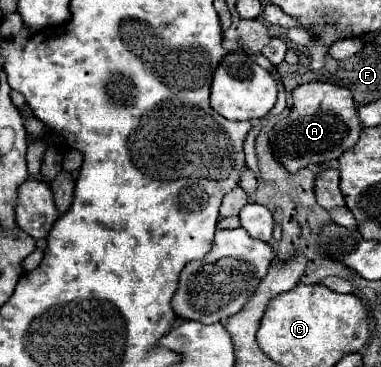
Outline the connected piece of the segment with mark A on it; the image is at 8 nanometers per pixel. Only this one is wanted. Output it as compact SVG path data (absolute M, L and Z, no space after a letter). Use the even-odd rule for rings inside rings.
M310 82L294 88L292 98L294 106L290 116L280 120L270 132L270 146L288 172L294 174L308 164L332 164L340 156L342 140L348 134L352 138L352 146L356 144L362 132L362 124L348 88L328 82Z

